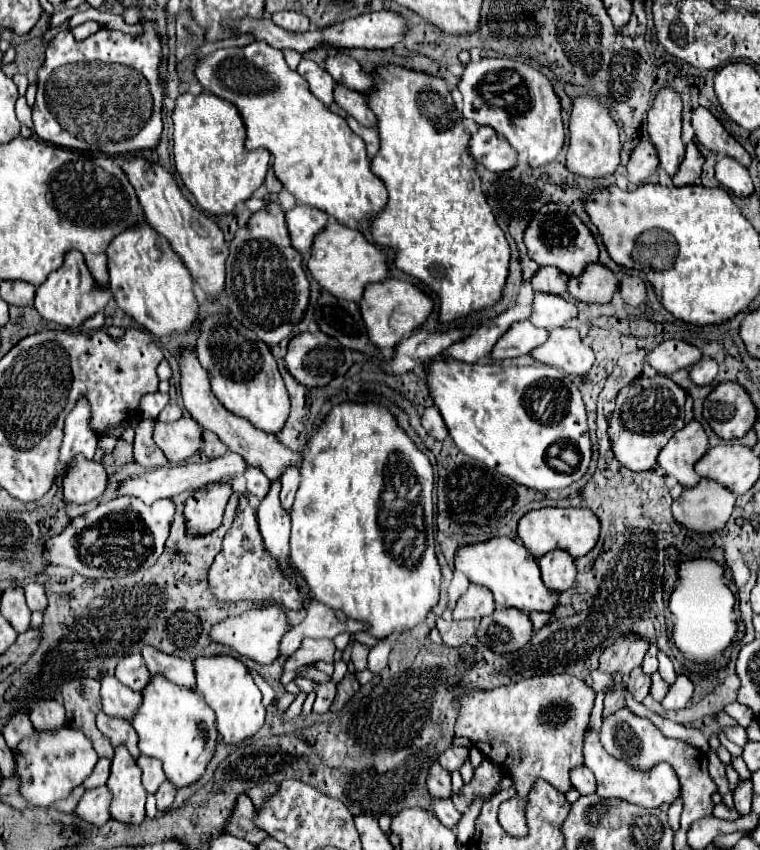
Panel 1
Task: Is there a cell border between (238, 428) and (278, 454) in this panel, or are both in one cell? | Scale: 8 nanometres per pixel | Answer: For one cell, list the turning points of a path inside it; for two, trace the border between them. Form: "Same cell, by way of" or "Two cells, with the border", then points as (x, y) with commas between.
Same cell, by way of (259, 443)

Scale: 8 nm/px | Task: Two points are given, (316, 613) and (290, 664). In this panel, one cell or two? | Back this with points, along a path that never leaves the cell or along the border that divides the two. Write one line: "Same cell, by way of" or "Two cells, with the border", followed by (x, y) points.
Two cells, with the border (290, 656), (300, 648), (300, 646), (302, 645), (302, 641), (304, 641), (305, 639), (333, 639)

